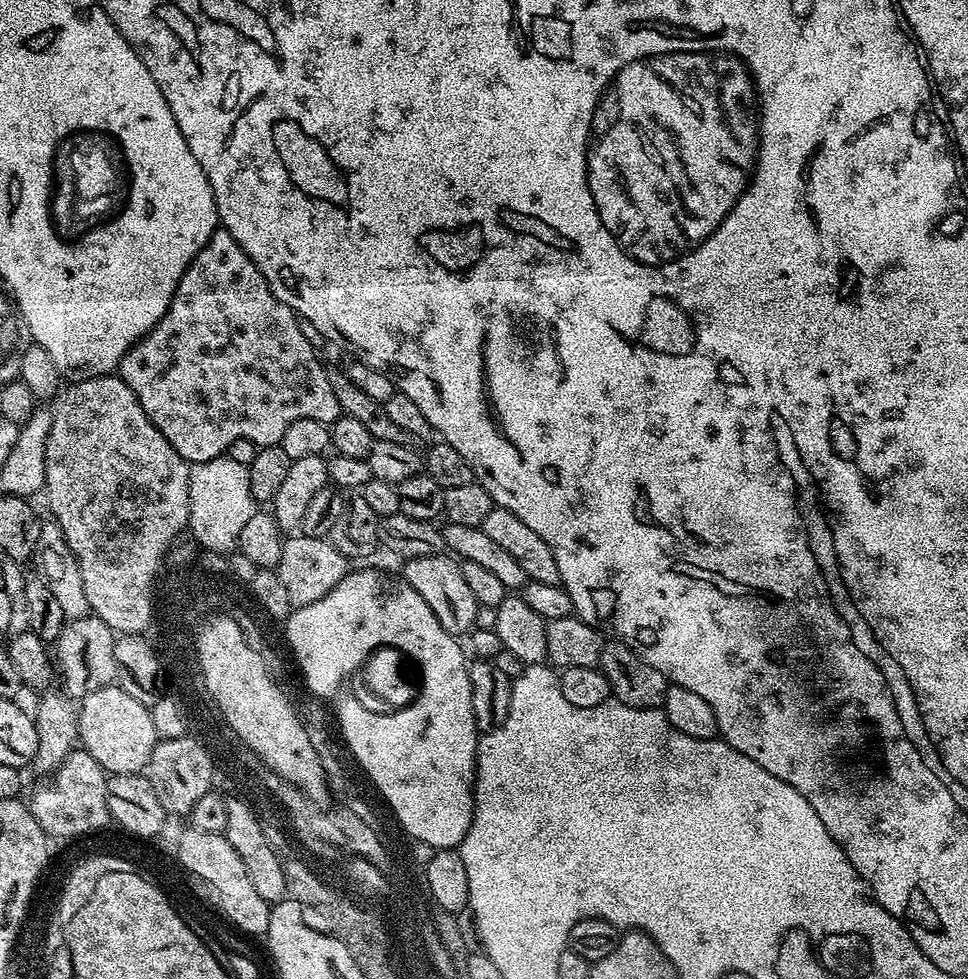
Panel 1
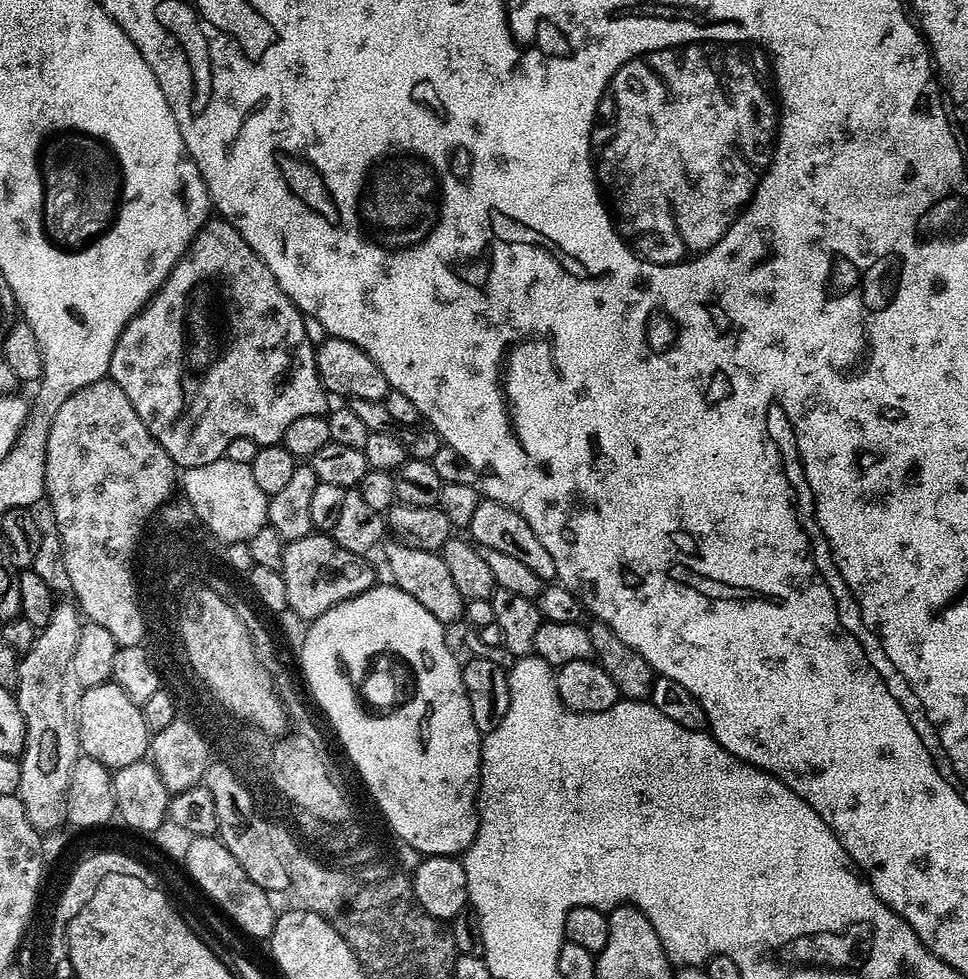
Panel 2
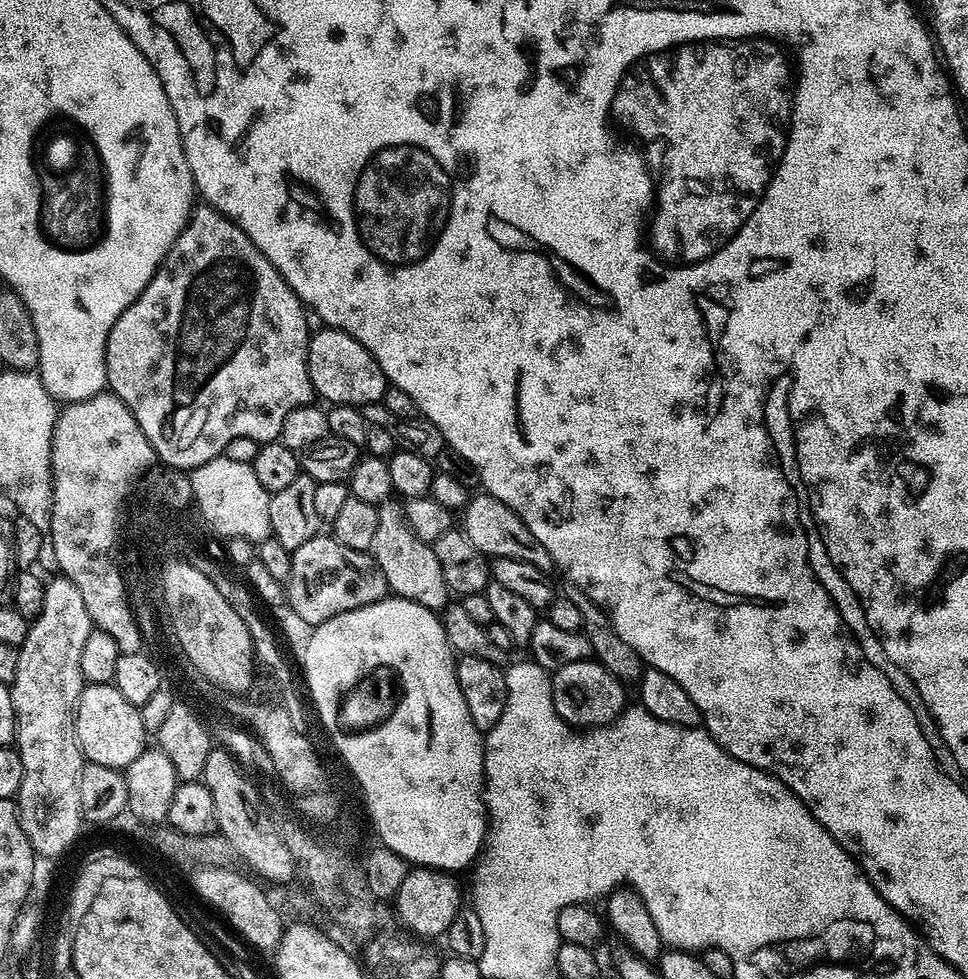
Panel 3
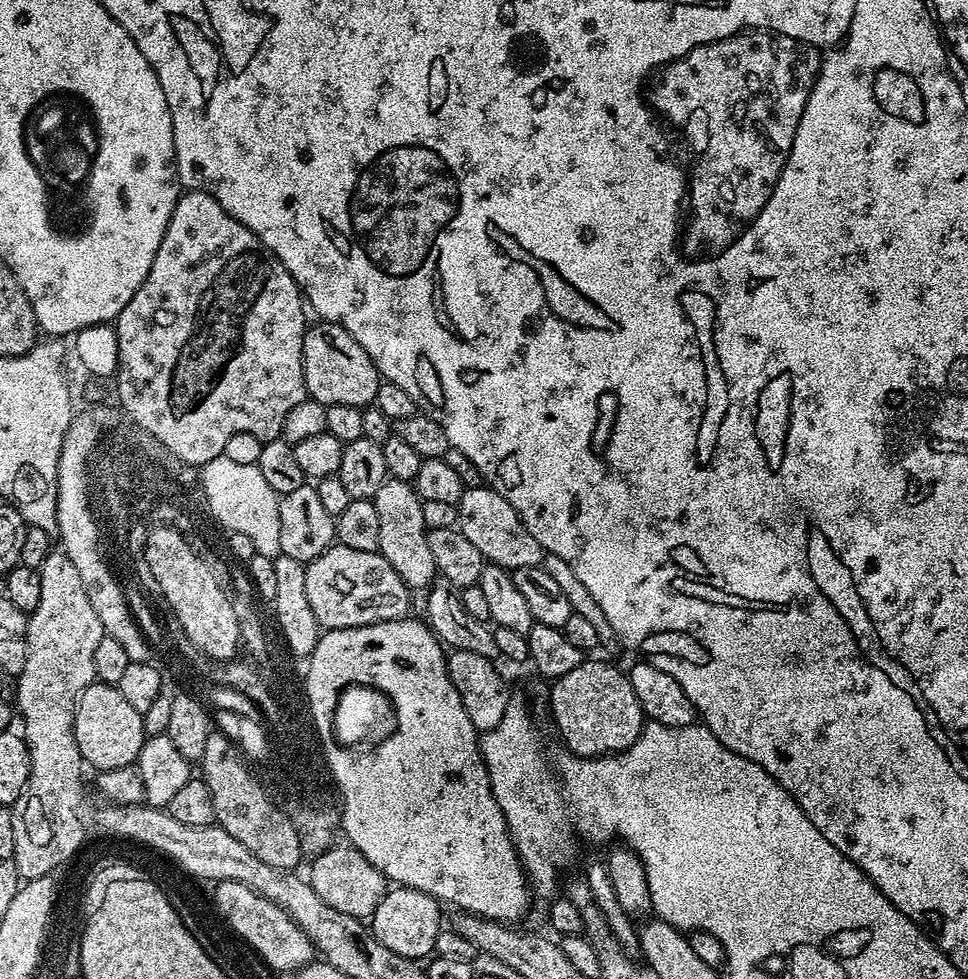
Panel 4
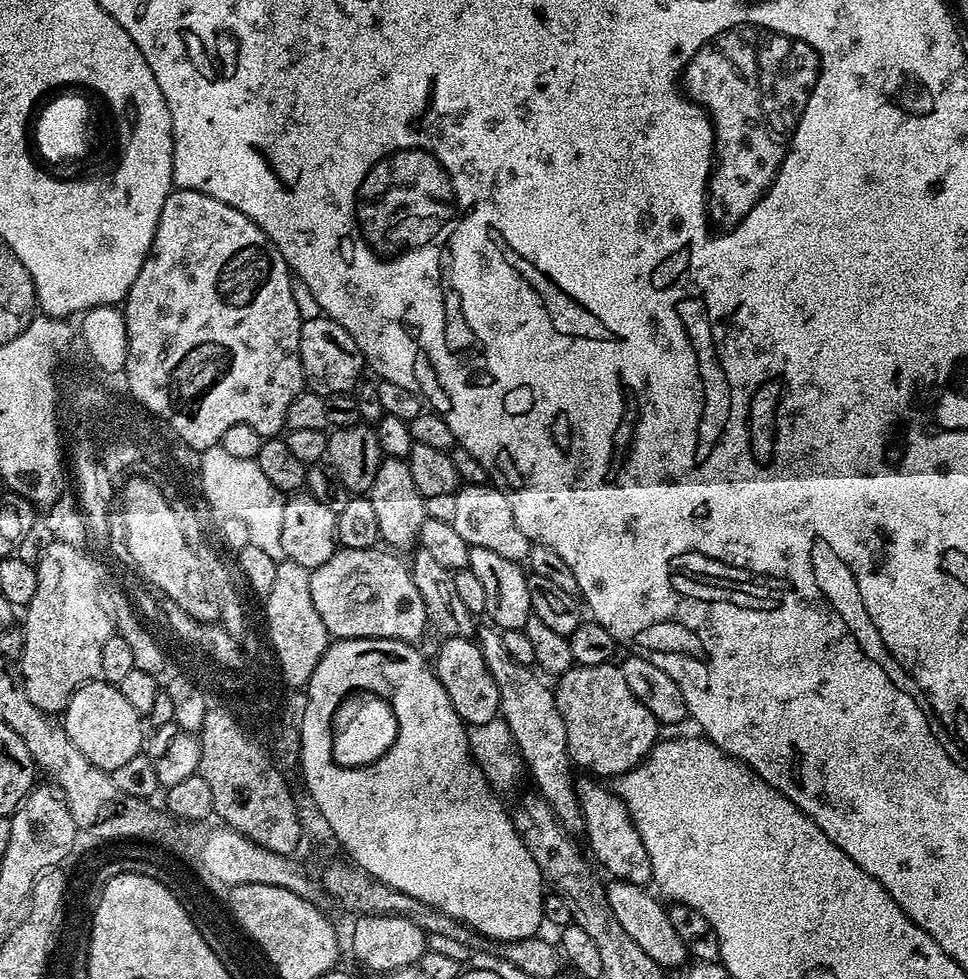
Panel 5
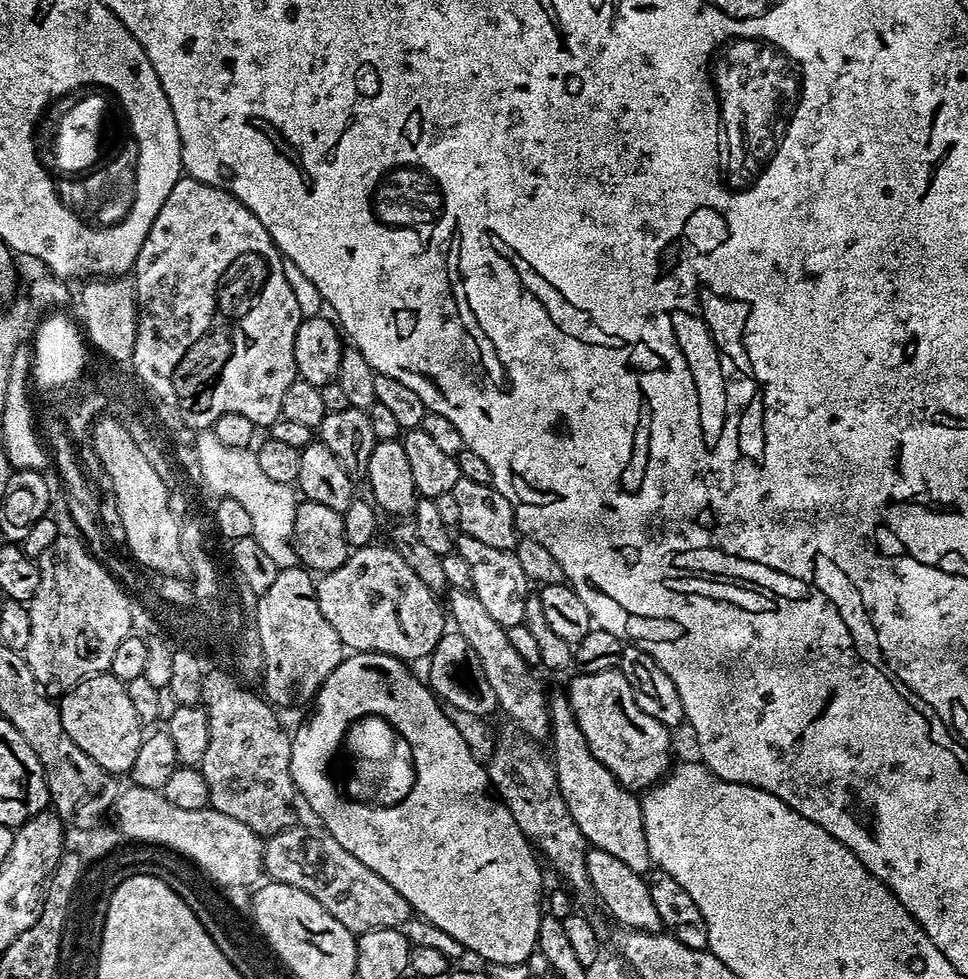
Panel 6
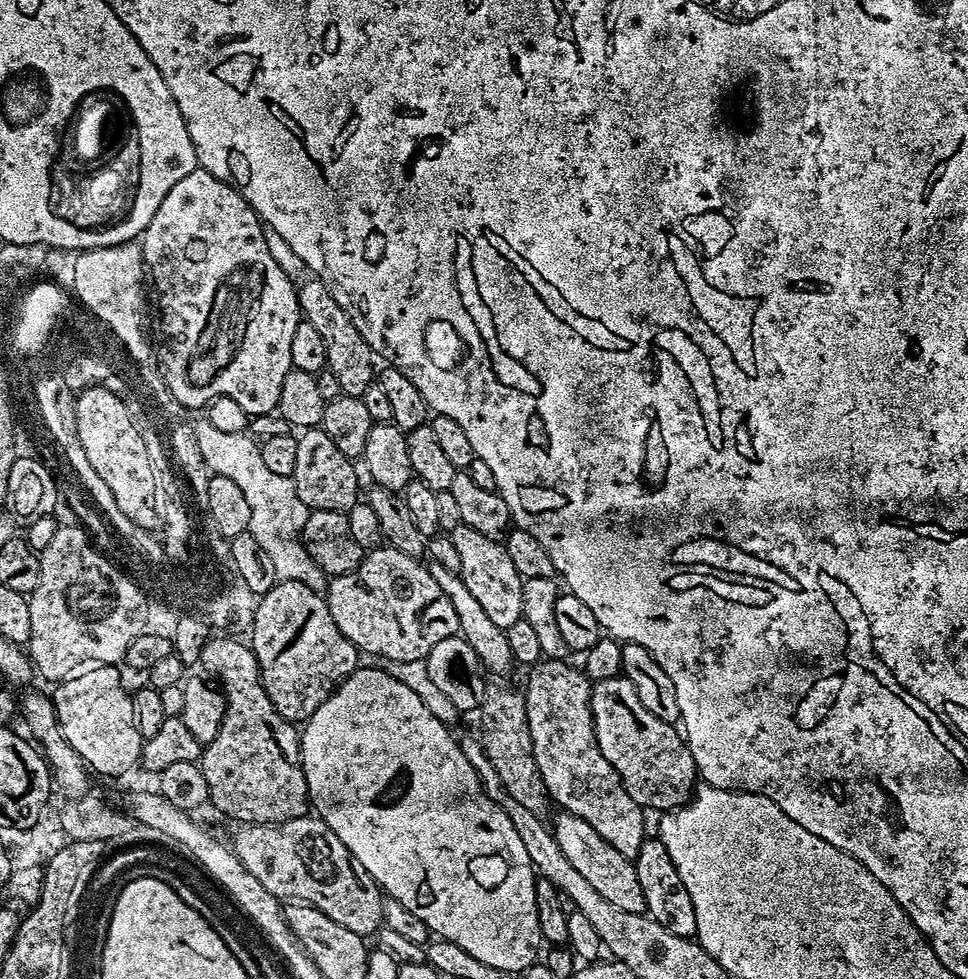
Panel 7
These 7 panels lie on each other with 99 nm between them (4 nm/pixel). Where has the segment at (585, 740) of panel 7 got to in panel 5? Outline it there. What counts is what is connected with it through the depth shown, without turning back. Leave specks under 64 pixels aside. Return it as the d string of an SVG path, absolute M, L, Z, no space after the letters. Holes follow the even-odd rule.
M592 778L584 779L588 780L579 781L578 791L585 818L583 835L588 836L587 847L590 849L591 859L597 865L600 863L609 872L609 877L641 886L651 885L653 879L650 854L646 854L646 846L630 818L628 807L615 791L607 792L600 785L603 783ZM590 847L592 847L592 852Z

